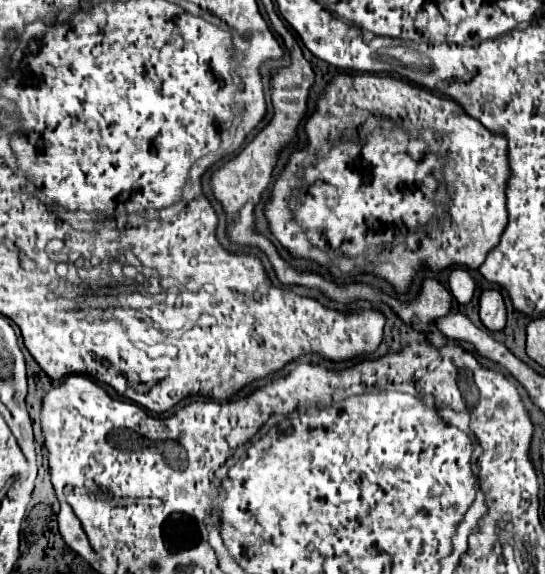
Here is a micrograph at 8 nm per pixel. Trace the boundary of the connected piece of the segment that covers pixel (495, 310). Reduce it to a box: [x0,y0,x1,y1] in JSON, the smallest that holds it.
[480,290,506,330]

